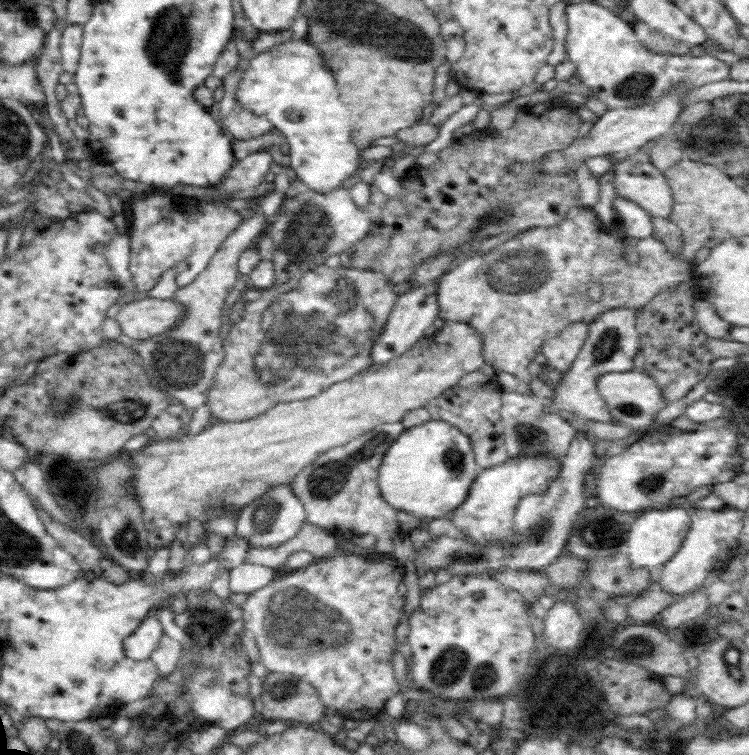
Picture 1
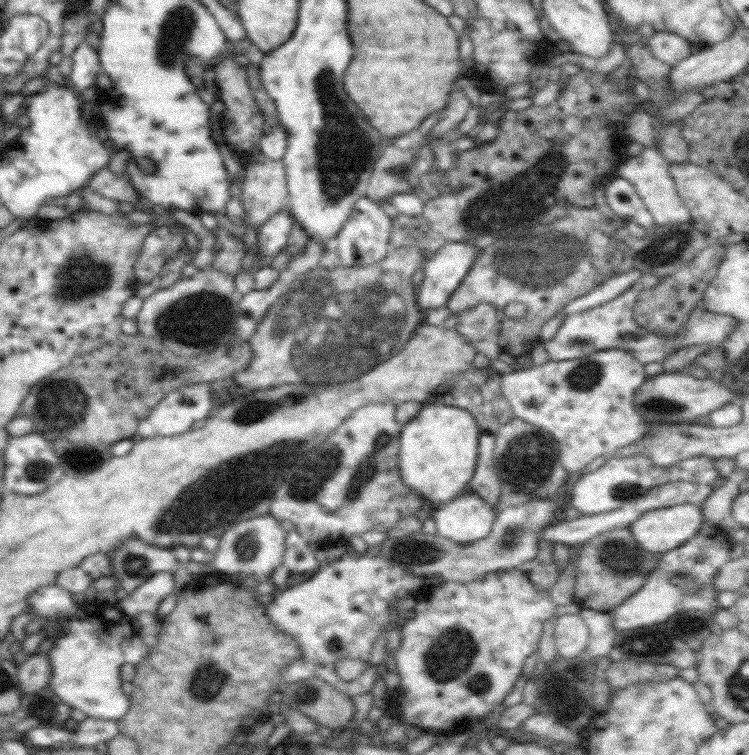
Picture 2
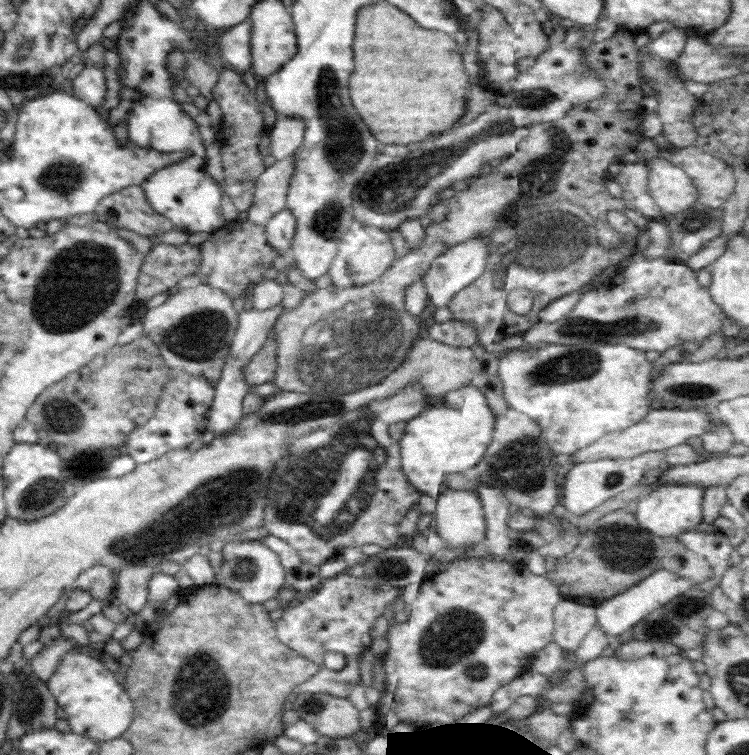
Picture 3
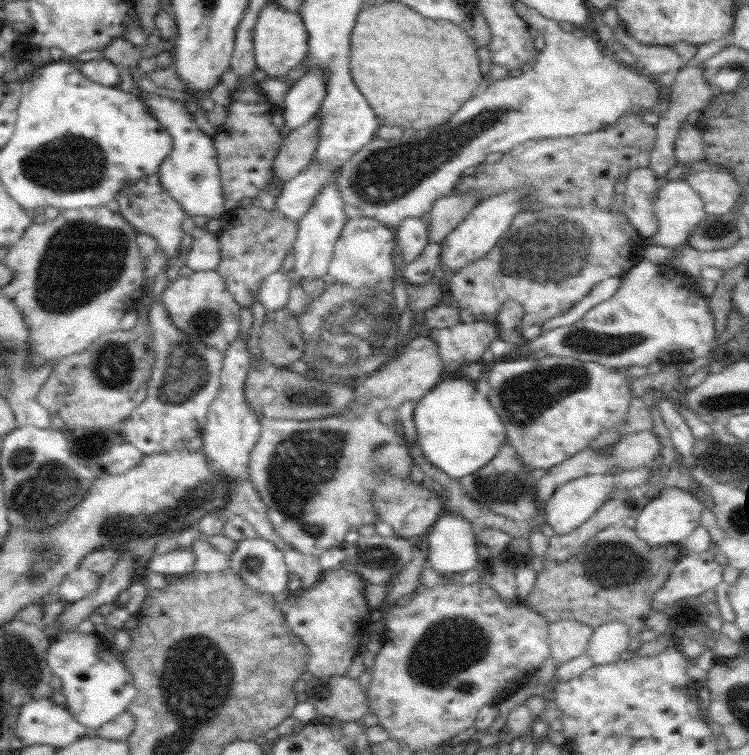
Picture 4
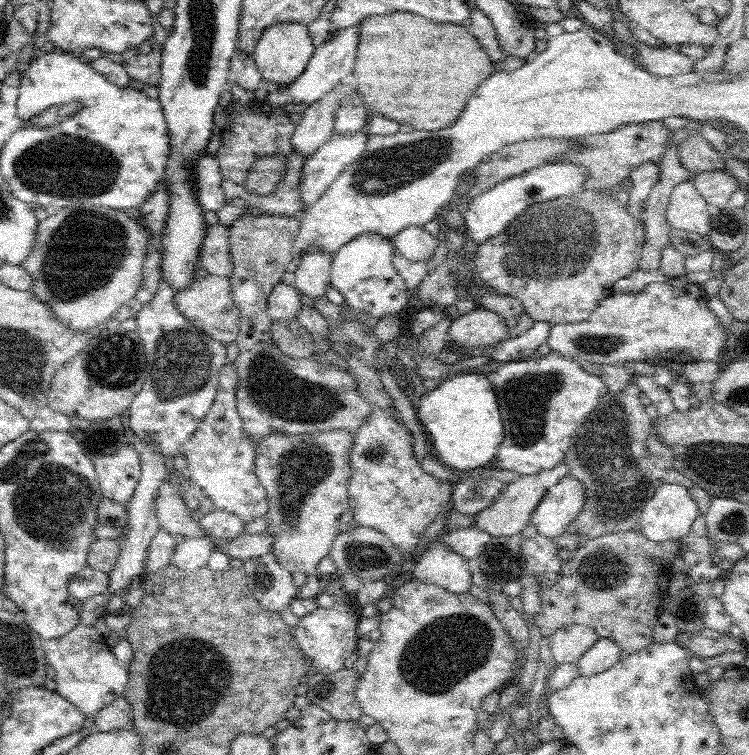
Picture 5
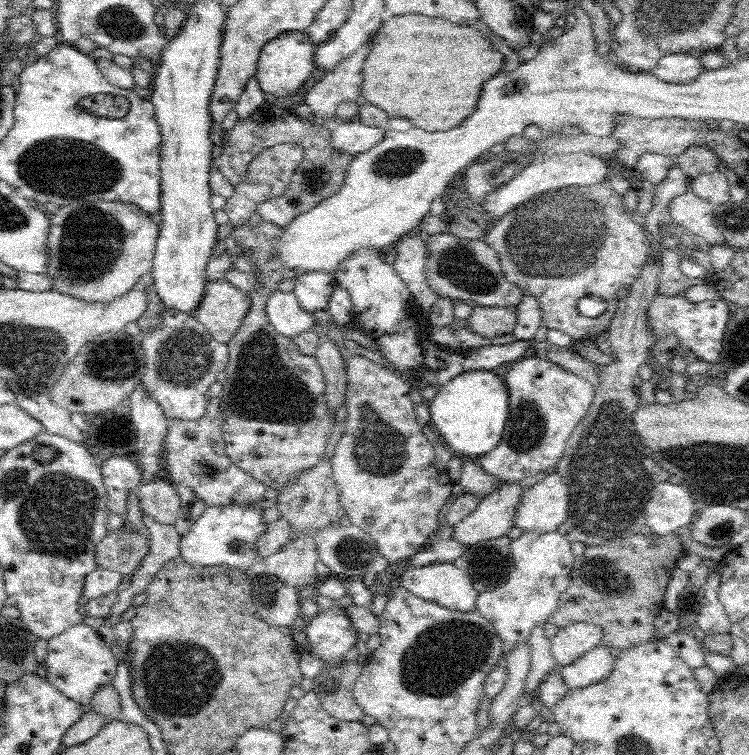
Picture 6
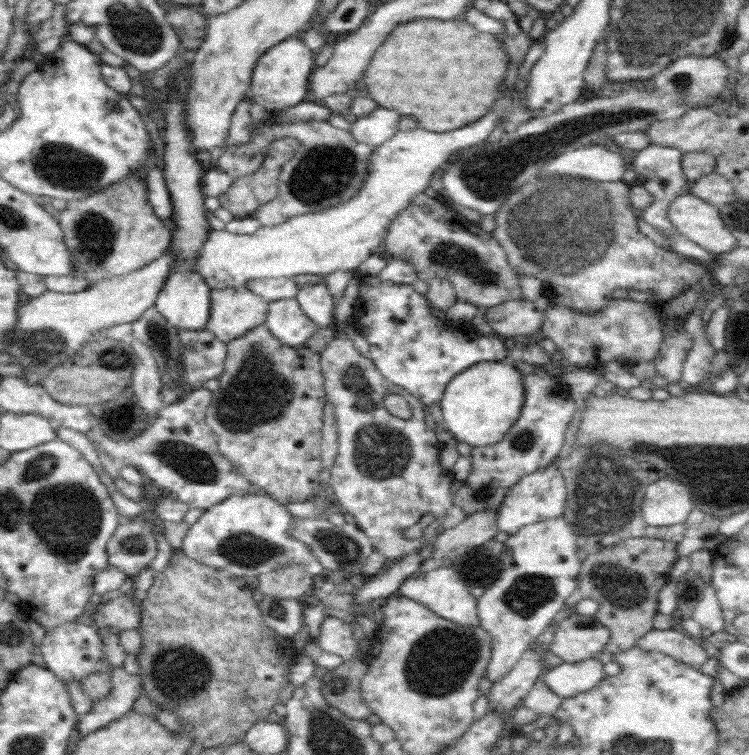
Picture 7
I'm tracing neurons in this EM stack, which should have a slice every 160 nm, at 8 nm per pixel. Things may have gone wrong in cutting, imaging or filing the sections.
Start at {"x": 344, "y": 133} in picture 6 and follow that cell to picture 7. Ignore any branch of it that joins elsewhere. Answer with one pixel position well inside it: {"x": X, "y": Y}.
{"x": 376, "y": 128}

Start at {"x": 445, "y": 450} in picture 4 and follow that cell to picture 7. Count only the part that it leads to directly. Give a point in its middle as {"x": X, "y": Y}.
{"x": 482, "y": 404}

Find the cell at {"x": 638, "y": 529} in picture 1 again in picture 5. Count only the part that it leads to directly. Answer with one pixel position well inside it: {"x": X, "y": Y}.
{"x": 668, "y": 517}

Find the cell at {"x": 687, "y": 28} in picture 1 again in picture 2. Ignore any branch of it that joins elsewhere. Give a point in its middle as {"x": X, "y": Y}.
{"x": 671, "y": 49}

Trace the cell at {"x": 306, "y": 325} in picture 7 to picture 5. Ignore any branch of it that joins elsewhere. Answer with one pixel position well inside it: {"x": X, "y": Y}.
{"x": 283, "y": 303}

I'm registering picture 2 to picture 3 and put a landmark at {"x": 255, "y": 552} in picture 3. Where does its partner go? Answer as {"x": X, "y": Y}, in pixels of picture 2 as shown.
{"x": 257, "y": 538}

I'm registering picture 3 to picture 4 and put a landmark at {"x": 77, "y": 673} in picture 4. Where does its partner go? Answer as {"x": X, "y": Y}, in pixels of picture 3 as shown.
{"x": 75, "y": 687}

